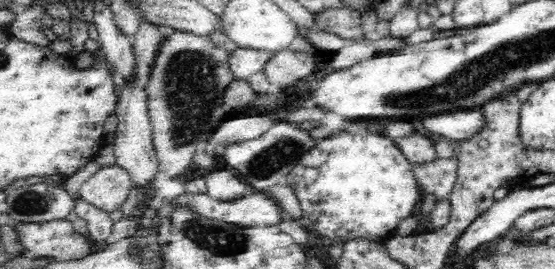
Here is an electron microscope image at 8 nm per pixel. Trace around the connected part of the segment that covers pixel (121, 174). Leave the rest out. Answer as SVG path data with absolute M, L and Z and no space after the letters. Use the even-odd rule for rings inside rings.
M106 166L82 184L80 201L84 206L99 208L109 214L123 206L133 186L130 174L122 166Z

